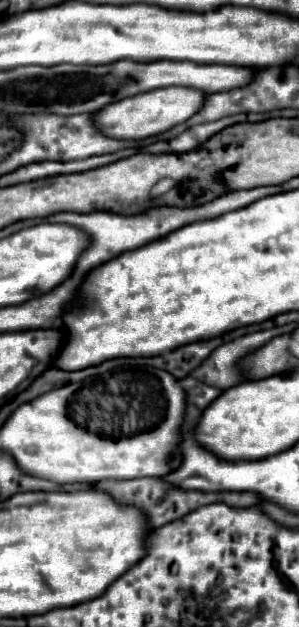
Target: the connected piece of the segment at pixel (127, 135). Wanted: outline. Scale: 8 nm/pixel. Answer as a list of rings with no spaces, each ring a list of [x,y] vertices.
[[[166,87],[142,93],[138,97],[126,97],[126,101],[116,101],[98,111],[98,129],[110,139],[144,139],[168,131],[170,127],[190,119],[204,103],[204,93],[188,87]]]

